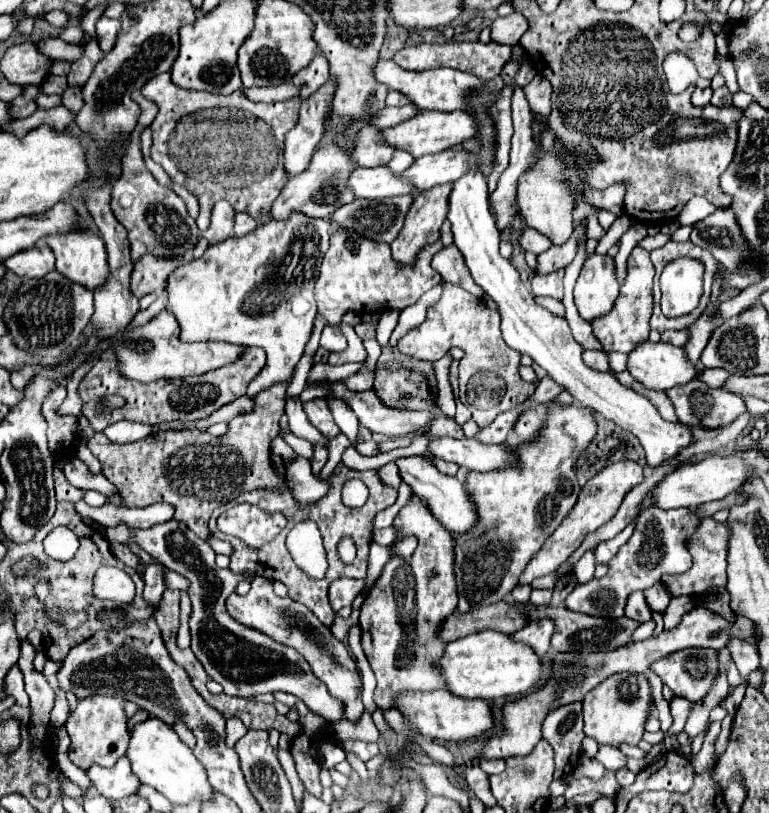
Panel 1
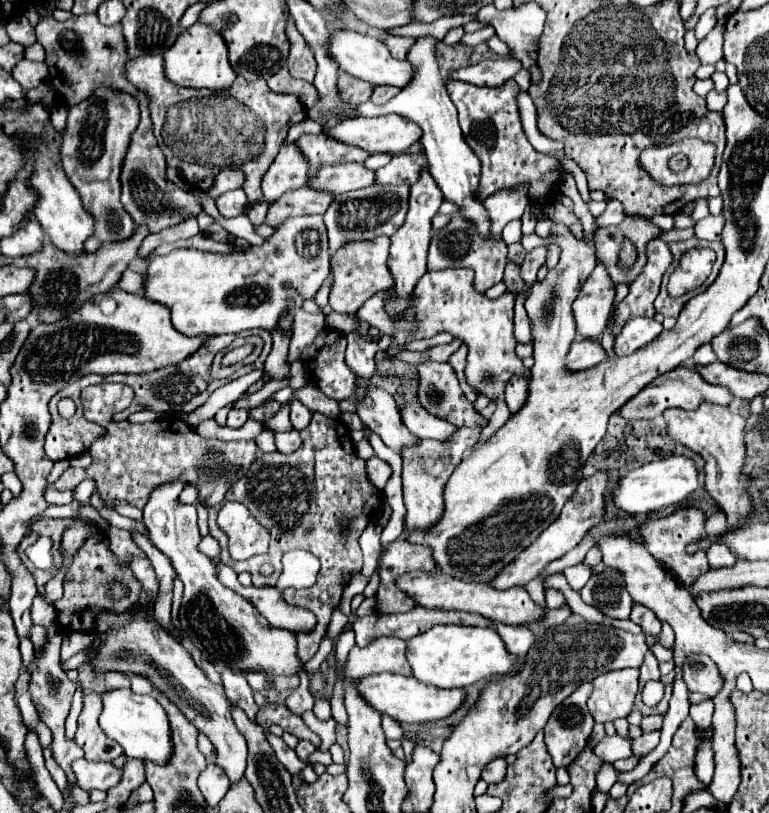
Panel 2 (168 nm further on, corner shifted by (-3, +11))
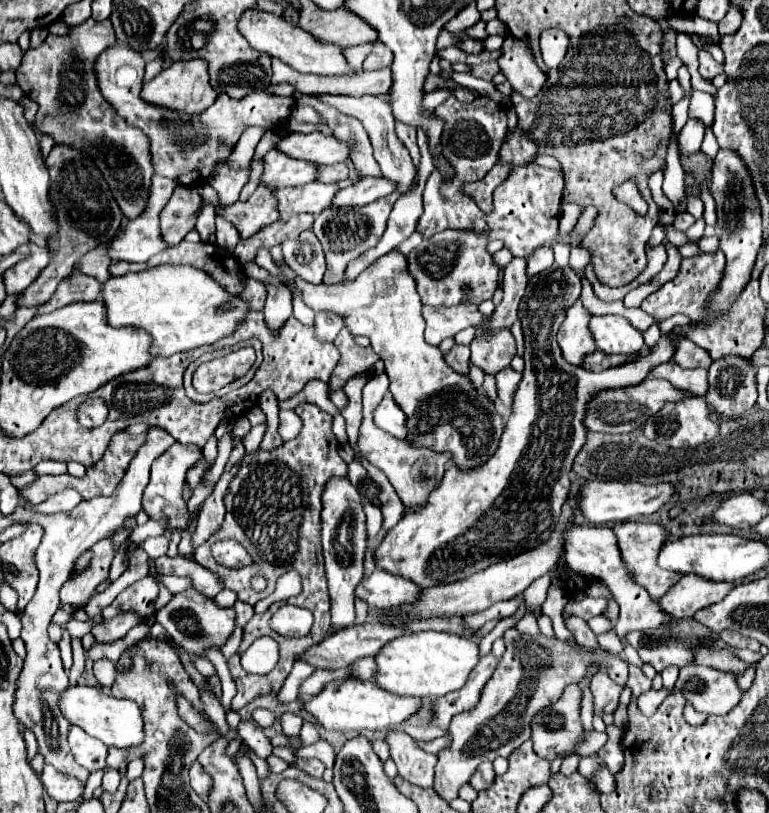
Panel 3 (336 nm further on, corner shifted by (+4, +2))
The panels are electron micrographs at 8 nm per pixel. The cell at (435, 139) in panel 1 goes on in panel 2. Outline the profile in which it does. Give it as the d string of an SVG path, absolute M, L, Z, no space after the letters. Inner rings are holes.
M395 113L383 117L347 119L329 133L339 141L357 145L369 153L405 153L411 145L421 141L419 125L413 125Z

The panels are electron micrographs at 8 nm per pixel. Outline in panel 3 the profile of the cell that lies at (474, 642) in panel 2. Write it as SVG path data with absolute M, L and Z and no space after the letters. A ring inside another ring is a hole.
M424 630L394 638L394 642L382 646L374 660L374 684L378 684L382 690L400 696L438 698L464 686L470 670L478 664L478 646L464 636Z

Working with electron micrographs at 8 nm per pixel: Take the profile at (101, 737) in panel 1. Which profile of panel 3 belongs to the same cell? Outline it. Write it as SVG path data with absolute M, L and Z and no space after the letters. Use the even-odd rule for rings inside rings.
M72 726L68 742L70 742L76 762L84 766L88 772L96 772L106 766L108 748L102 746L102 742L98 742L96 738L90 738L82 728Z

